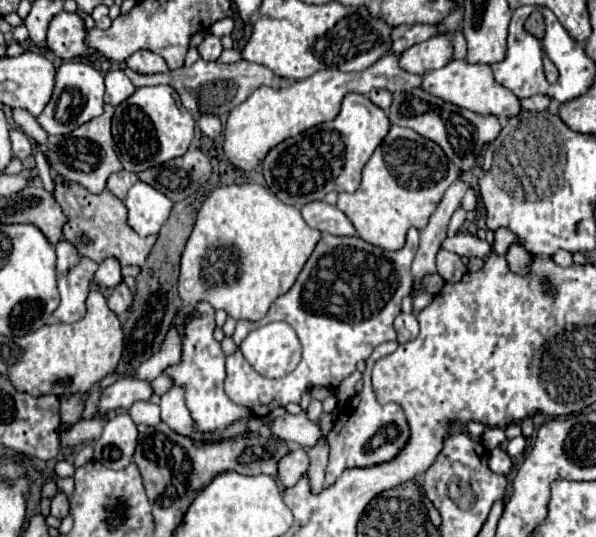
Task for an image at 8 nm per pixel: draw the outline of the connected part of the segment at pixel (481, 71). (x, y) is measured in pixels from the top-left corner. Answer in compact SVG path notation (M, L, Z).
M451 61L443 69L427 71L423 75L421 89L435 97L441 97L443 101L455 103L457 107L471 109L479 115L497 115L497 117L509 119L509 117L519 115L519 111L521 111L519 99L493 79L491 67L487 67L487 65L469 65L465 61Z

